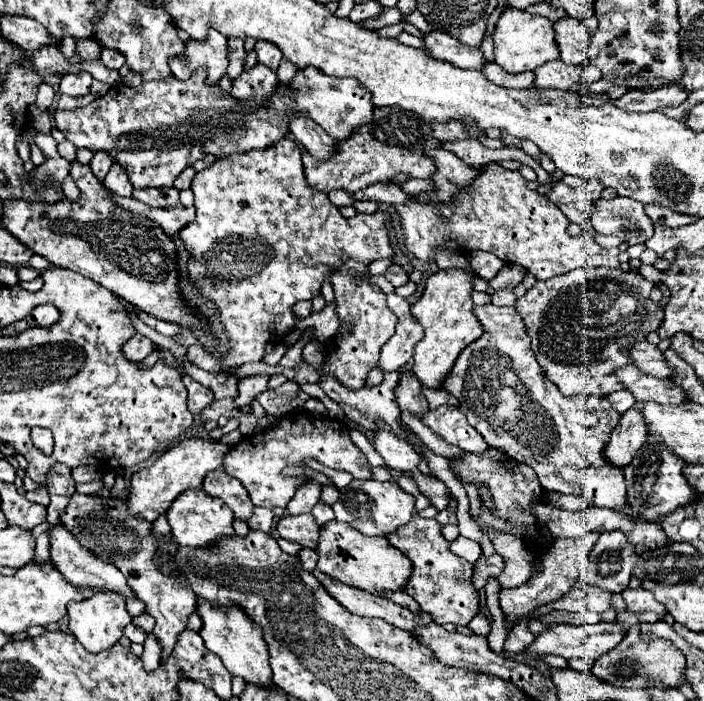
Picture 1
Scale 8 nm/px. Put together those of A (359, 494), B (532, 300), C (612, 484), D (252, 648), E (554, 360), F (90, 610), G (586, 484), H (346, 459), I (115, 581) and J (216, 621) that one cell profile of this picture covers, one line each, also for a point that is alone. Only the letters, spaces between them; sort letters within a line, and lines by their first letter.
A
B E
C G
D J
F
H
I

